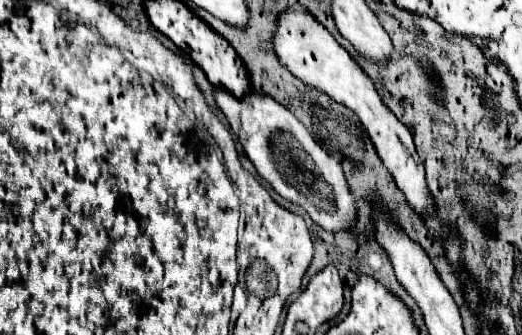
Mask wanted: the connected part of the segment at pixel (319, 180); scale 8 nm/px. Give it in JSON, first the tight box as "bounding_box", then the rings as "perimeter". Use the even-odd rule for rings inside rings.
{"bounding_box":[215,89,357,233],"perimeter":[[[215,89],[215,99],[261,179],[265,179],[283,199],[303,207],[313,223],[325,231],[335,233],[353,229],[357,207],[353,199],[345,199],[345,195],[349,195],[349,183],[339,161],[311,137],[307,127],[289,109],[259,93],[249,93],[243,101],[235,101],[231,93]]]}

